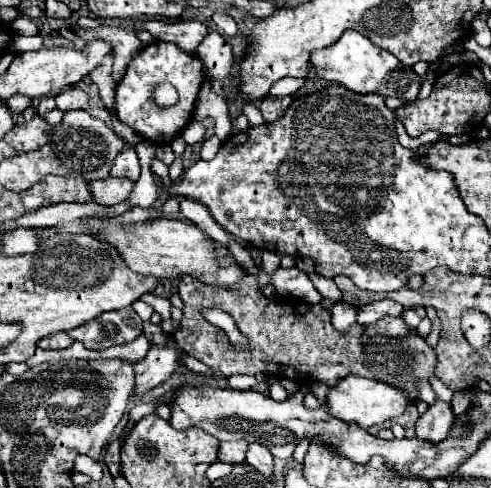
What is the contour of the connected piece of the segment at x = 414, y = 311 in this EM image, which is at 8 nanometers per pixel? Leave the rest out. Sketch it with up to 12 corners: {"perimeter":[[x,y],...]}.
{"perimeter":[[407,308],[403,312],[409,328],[417,328],[427,314],[425,308]]}

